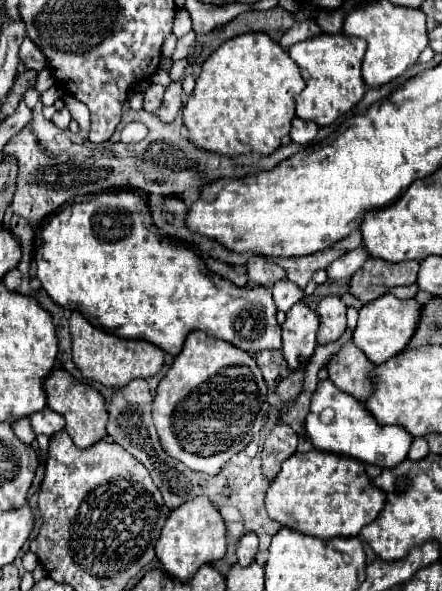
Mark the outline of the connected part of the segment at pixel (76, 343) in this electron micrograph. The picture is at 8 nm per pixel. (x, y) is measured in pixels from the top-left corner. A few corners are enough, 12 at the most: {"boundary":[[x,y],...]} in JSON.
{"boundary":[[71,312],[73,362],[85,378],[123,388],[161,370],[165,352]]}

